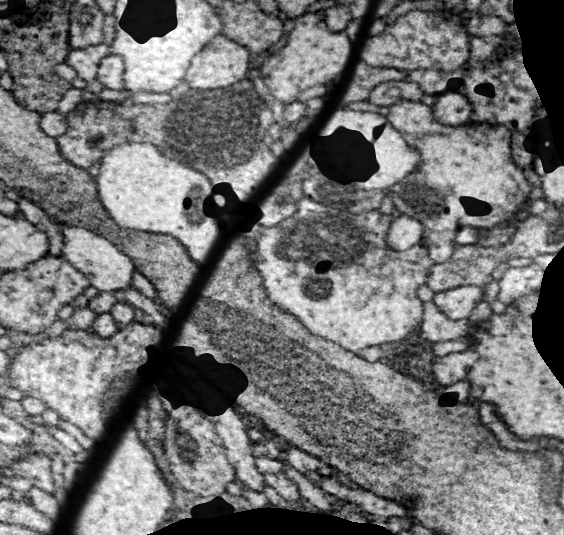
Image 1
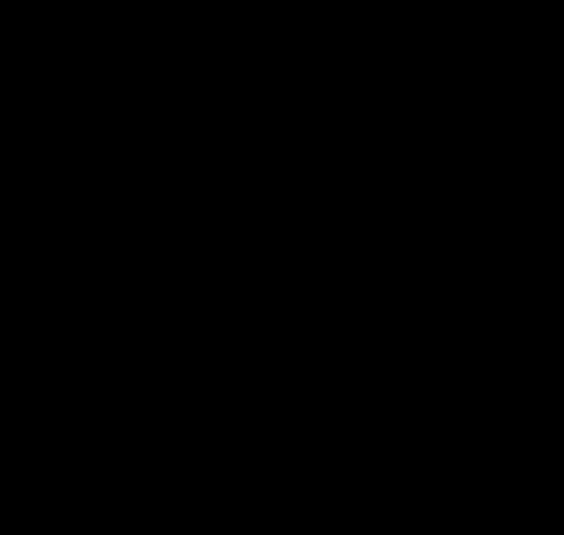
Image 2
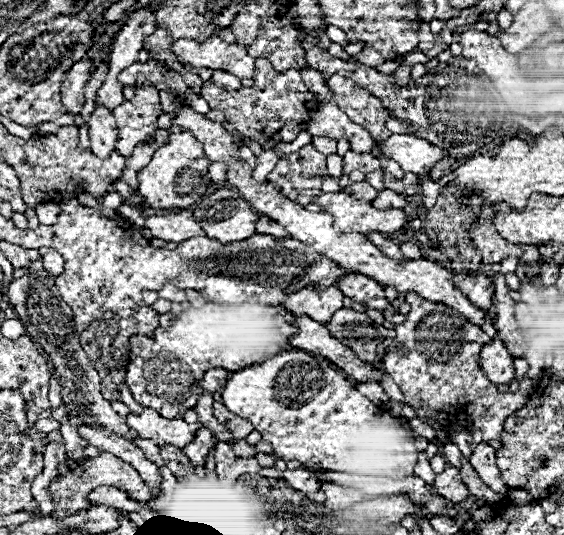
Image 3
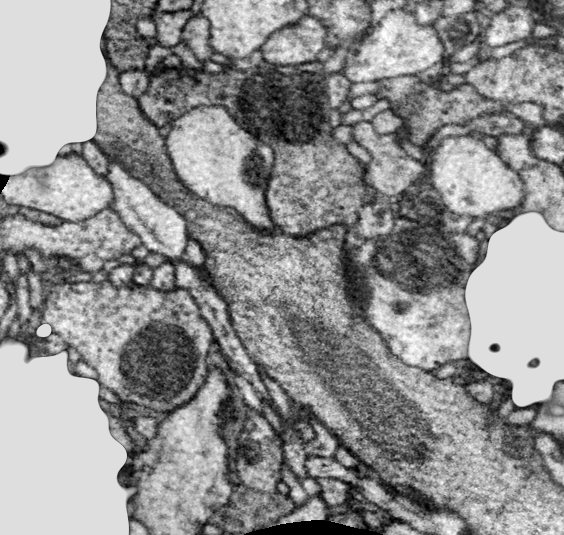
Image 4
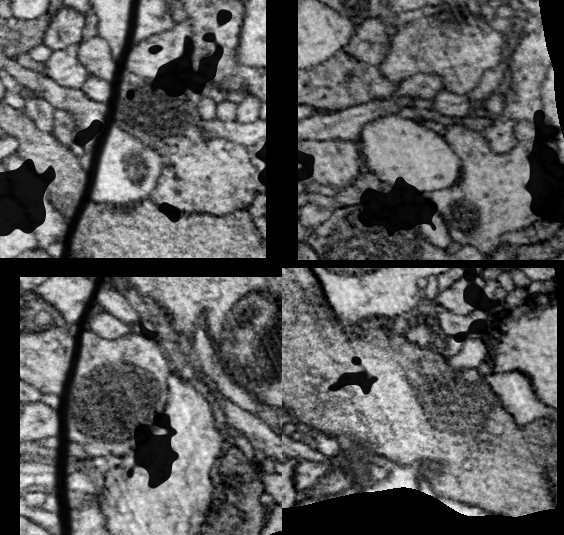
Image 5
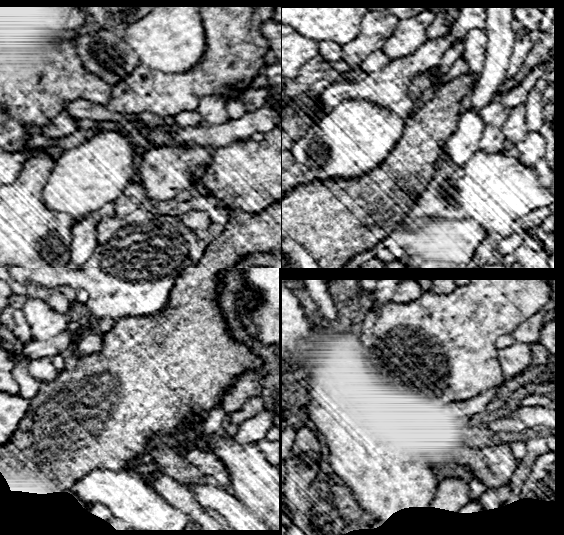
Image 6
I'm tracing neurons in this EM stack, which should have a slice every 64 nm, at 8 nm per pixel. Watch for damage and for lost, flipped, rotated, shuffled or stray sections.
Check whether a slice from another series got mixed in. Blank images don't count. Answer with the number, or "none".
3

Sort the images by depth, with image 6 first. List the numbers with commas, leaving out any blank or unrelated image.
6, 5, 4, 1

